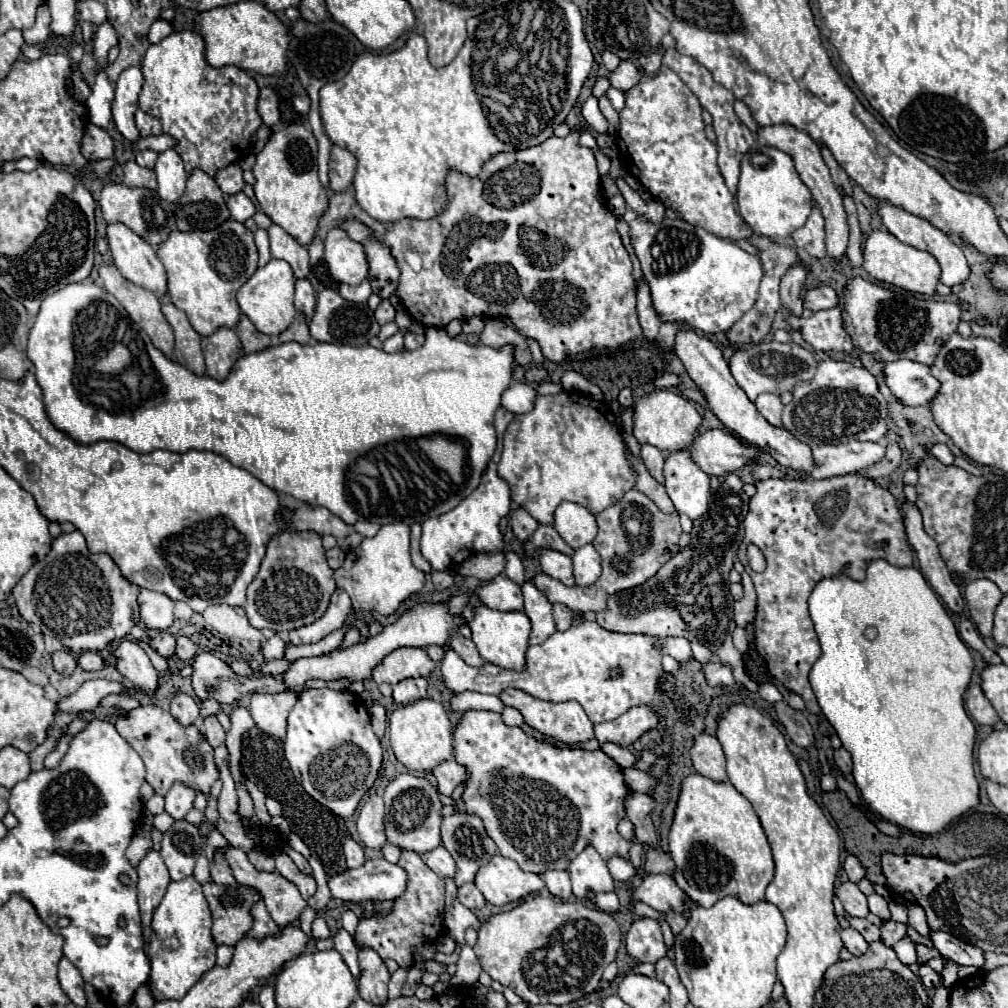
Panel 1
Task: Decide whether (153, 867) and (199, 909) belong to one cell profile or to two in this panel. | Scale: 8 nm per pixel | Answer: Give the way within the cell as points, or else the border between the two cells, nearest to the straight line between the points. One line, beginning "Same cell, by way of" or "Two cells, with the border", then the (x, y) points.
Two cells, with the border (147, 942), (151, 939), (151, 922), (154, 911), (161, 903), (172, 881)

